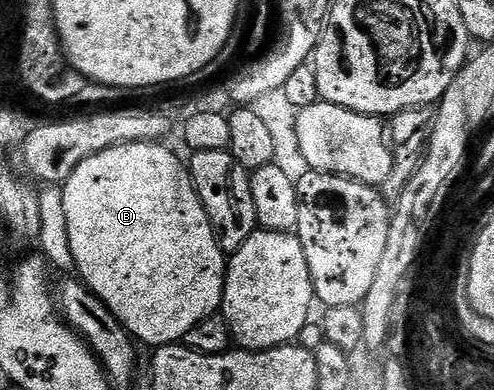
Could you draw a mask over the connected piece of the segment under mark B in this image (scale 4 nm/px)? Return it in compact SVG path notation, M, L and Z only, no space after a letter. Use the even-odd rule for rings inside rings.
M127 141L123 145L111 145L99 153L93 153L69 174L61 188L64 195L65 220L68 224L69 247L72 248L73 259L78 276L84 285L89 286L93 292L106 305L111 308L115 318L122 323L124 329L131 334L136 342L158 347L160 345L174 345L182 342L197 323L207 317L214 317L220 312L223 304L223 288L227 278L228 258L219 246L219 238L211 225L209 215L197 195L194 183L186 164L179 162L179 157L171 149L166 149L159 141Z

